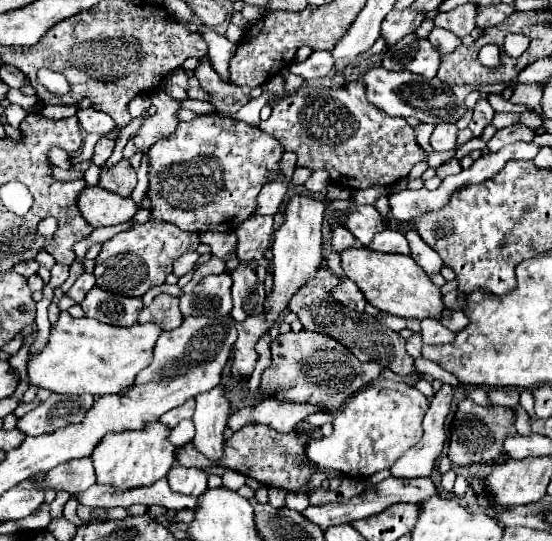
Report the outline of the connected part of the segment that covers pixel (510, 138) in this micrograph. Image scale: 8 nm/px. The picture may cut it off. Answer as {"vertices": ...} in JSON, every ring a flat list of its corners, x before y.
{"vertices":[[514,124,514,126,508,126,508,128,498,130,486,146,488,146,490,152,498,152,500,148,504,148,504,146,508,146,508,144,512,144,512,142,518,142,518,140,532,142,532,138,534,138,534,132,532,132,528,126,524,126,524,124]]}

